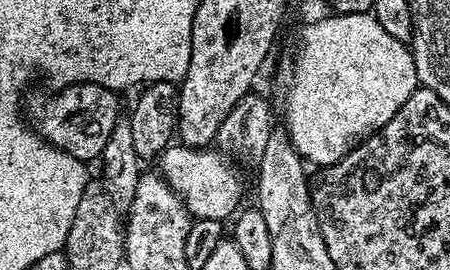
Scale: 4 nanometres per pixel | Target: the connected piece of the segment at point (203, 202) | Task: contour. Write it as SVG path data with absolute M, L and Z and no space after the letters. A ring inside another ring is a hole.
M171 144L161 151L158 164L158 173L168 181L170 188L174 188L193 219L224 222L241 209L240 197L244 194L244 182L236 171L237 163L223 153L212 148Z

